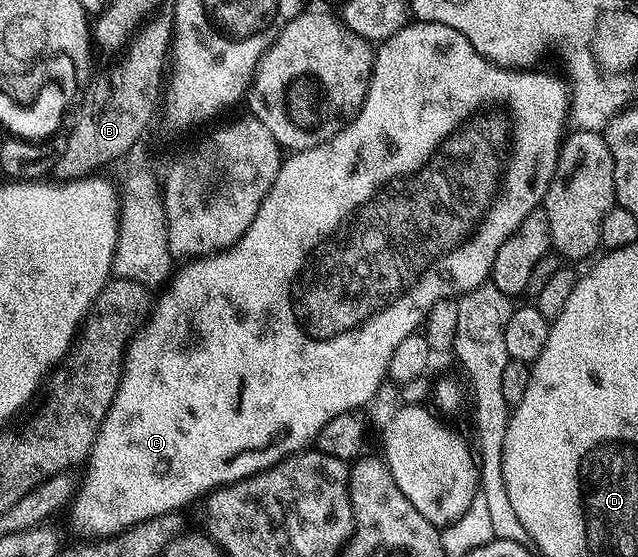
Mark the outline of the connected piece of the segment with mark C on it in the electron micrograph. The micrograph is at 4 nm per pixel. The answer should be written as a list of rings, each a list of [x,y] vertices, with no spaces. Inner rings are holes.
[[[410,21],[402,30],[395,32],[376,47],[373,55],[373,75],[369,81],[369,91],[360,112],[352,120],[346,122],[343,129],[335,137],[330,138],[328,142],[319,144],[310,150],[298,150],[290,153],[282,161],[279,172],[275,176],[275,182],[271,184],[271,188],[265,194],[265,199],[259,204],[259,212],[255,212],[255,220],[251,220],[247,232],[243,232],[243,236],[238,238],[237,243],[234,246],[226,247],[225,250],[218,250],[216,253],[186,261],[185,267],[182,270],[180,267],[170,277],[167,285],[160,291],[162,294],[158,298],[156,295],[151,306],[151,313],[146,317],[137,333],[134,334],[132,342],[129,343],[125,351],[121,379],[117,385],[117,390],[113,393],[113,401],[109,404],[107,416],[101,422],[97,439],[93,441],[93,448],[89,452],[87,465],[84,467],[84,470],[86,469],[85,479],[79,482],[73,495],[71,503],[73,526],[75,529],[81,530],[82,539],[112,538],[113,535],[121,534],[124,530],[130,530],[132,526],[148,518],[157,518],[160,514],[180,511],[185,508],[181,506],[195,501],[196,498],[198,500],[204,499],[210,492],[222,486],[229,486],[232,482],[249,478],[252,474],[258,474],[260,470],[266,470],[267,467],[274,466],[284,458],[304,451],[306,449],[304,446],[308,442],[310,445],[316,439],[317,433],[323,428],[323,424],[327,424],[327,420],[339,416],[339,412],[356,410],[373,401],[373,394],[379,389],[381,382],[386,381],[391,354],[398,347],[399,342],[406,339],[407,336],[411,336],[418,329],[419,326],[417,325],[420,322],[422,325],[426,321],[429,310],[437,301],[450,299],[452,296],[460,296],[475,289],[476,286],[486,285],[487,279],[493,273],[495,252],[499,252],[499,244],[503,244],[503,240],[507,240],[507,236],[511,236],[511,232],[515,232],[515,228],[519,228],[519,224],[523,224],[523,216],[527,216],[527,212],[538,209],[545,201],[547,188],[553,183],[557,174],[557,154],[561,150],[563,141],[561,129],[567,126],[571,98],[567,93],[566,83],[560,77],[557,79],[553,74],[536,74],[537,72],[533,68],[506,70],[504,66],[496,66],[490,59],[484,58],[481,54],[475,54],[472,46],[466,42],[463,35],[455,32],[455,28],[438,22]]]

